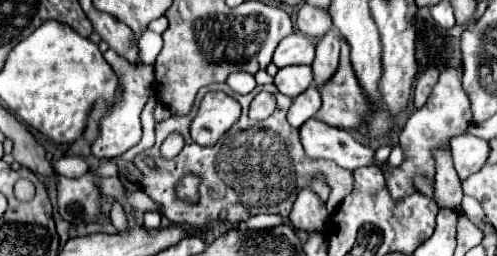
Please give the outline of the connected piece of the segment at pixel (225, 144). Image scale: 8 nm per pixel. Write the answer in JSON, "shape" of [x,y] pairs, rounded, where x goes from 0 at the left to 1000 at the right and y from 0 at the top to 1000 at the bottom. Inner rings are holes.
{"shape":[[[439,324],[439,332],[419,332],[419,340],[410,340],[410,348],[398,355],[398,363],[451,355],[451,363],[463,371],[463,379],[471,371],[471,387],[479,387],[479,402],[487,410],[487,449],[483,449],[483,465],[479,465],[479,473],[467,488],[467,504],[459,504],[455,527],[451,527],[435,566],[427,566],[427,574],[406,574],[406,566],[390,559],[390,551],[382,543],[382,520],[378,520],[378,504],[382,504],[382,496],[378,496],[378,488],[382,488],[382,480],[378,480],[378,449],[370,449],[370,457],[342,457],[342,465],[334,465],[334,473],[318,473],[318,480],[314,480],[314,504],[310,504],[310,520],[314,520],[314,559],[310,559],[310,574],[298,582],[294,598],[282,598],[282,605],[270,621],[270,637],[274,637],[274,645],[286,660],[286,676],[290,676],[286,738],[290,738],[310,785],[318,785],[318,793],[326,801],[326,824],[322,824],[322,832],[334,840],[346,871],[354,871],[354,879],[378,879],[378,887],[386,887],[390,902],[402,902],[402,910],[419,910],[419,902],[439,910],[443,895],[451,895],[455,871],[479,879],[483,863],[495,863],[499,848],[519,840],[519,832],[559,832],[559,840],[567,840],[571,855],[579,855],[579,840],[584,840],[584,793],[592,793],[600,746],[612,738],[612,730],[620,730],[636,684],[676,684],[676,746],[684,746],[684,754],[704,754],[704,746],[708,746],[708,730],[712,730],[708,668],[696,668],[696,660],[688,660],[688,652],[680,652],[676,637],[664,637],[664,629],[624,621],[624,613],[612,598],[608,559],[604,559],[604,535],[600,535],[600,504],[584,496],[584,480],[575,473],[575,441],[579,441],[579,426],[584,426],[588,387],[575,379],[575,371],[567,371],[567,363],[555,348],[555,332],[519,332],[515,348],[511,348],[507,363],[499,363],[499,371],[475,371],[475,363],[463,355],[463,340],[459,340],[455,324]],[[515,348],[519,348],[519,355],[543,355],[547,371],[555,371],[555,395],[559,395],[555,434],[551,434],[539,465],[531,465],[531,473],[507,473],[507,465],[499,457],[499,410],[503,410],[507,379],[519,363]],[[346,512],[362,512],[362,520],[370,527],[370,543],[374,543],[374,566],[370,566],[370,582],[358,598],[358,613],[350,613],[346,629],[330,629],[330,621],[322,613],[322,566],[326,566],[326,551],[338,535],[338,520],[346,520]],[[294,613],[306,613],[306,621],[310,621],[310,660],[306,660],[306,652],[294,652],[294,637],[290,637]],[[374,676],[390,676],[390,684],[398,684],[398,691],[406,699],[406,723],[402,723],[402,793],[394,793],[394,801],[378,801],[378,793],[362,785],[362,777],[354,770],[354,754],[350,754],[354,715],[358,715]]]}

